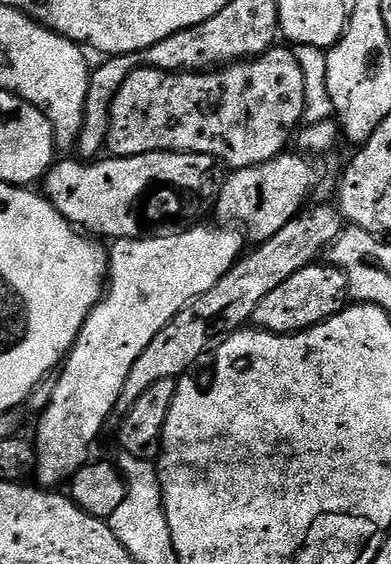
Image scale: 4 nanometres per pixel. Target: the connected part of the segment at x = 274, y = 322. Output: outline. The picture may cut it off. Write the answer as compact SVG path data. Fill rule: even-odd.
M314 262L291 274L291 278L287 278L287 282L276 290L271 290L271 294L267 294L267 298L255 306L252 323L262 332L292 336L339 314L350 300L349 280L345 273L328 262Z

